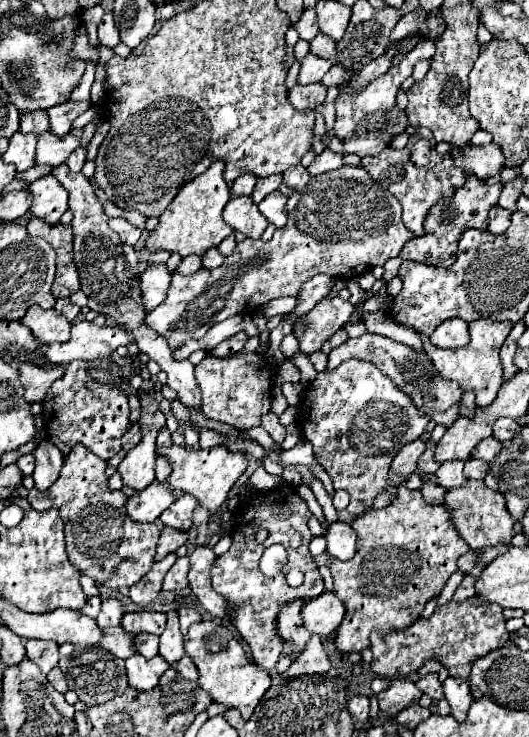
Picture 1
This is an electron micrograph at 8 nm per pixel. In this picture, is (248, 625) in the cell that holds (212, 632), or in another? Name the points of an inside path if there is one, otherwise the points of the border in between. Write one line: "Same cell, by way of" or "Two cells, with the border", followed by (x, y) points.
Two cells, with the border (233, 629), (239, 633), (243, 642), (245, 642), (252, 659), (261, 668), (272, 673)

